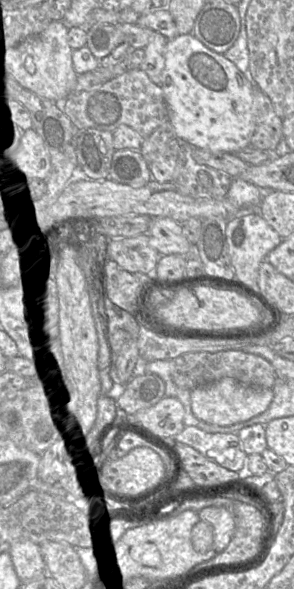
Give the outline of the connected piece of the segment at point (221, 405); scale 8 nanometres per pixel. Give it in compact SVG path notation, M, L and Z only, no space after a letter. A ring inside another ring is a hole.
M232 378L199 386L190 392L191 410L199 420L221 427L248 421L265 412L274 397L273 390L260 386L242 384Z

